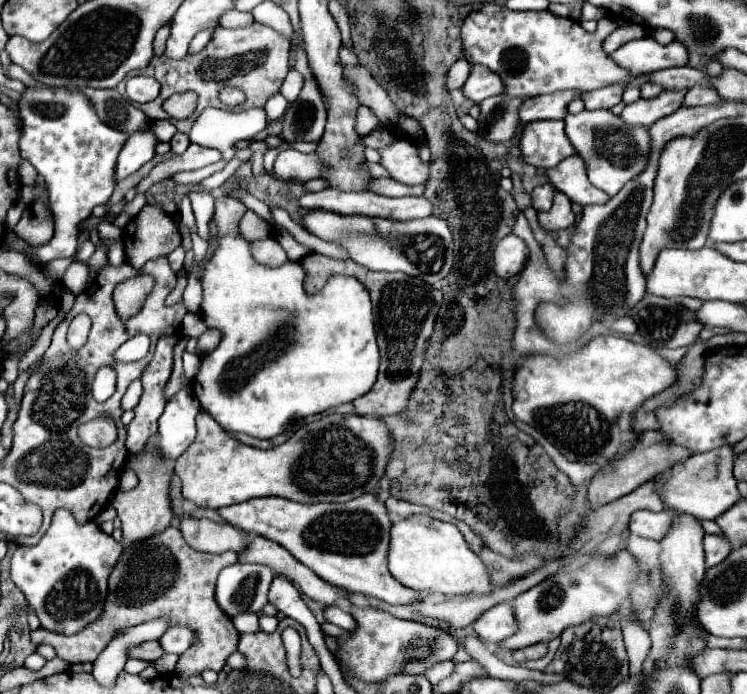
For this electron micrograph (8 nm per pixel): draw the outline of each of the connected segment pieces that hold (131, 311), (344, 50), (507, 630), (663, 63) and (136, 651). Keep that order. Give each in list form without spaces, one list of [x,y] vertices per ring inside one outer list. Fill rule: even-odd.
[[[137,274],[135,278],[119,284],[115,288],[115,306],[122,318],[129,318],[139,311],[145,296],[153,288],[153,278],[149,274]]]
[[[342,44],[341,48],[339,49],[339,57],[341,60],[341,64],[345,66],[357,66],[359,64],[359,60],[357,60],[357,56],[353,54],[353,50]]]
[[[497,604],[497,606],[485,610],[473,622],[473,630],[485,642],[497,644],[497,642],[505,640],[509,634],[513,634],[517,630],[517,622],[513,618],[511,606],[509,604]]]
[[[651,36],[625,42],[611,54],[611,58],[619,66],[623,66],[635,74],[651,74],[657,70],[673,68],[673,66],[685,66],[687,56],[689,54],[681,42],[675,40],[667,46],[661,46]]]
[[[143,642],[143,644],[139,644],[139,646],[129,648],[127,656],[129,656],[129,658],[141,658],[141,660],[153,662],[153,660],[157,660],[157,658],[163,656],[163,650],[161,650],[159,642]]]

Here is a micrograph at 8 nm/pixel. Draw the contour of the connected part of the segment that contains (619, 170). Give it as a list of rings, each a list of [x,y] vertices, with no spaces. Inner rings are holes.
[[[583,110],[579,114],[565,116],[565,132],[573,148],[583,156],[587,164],[587,176],[593,186],[609,196],[615,196],[627,180],[633,180],[643,172],[649,156],[649,134],[643,126],[627,126],[621,118],[609,110]]]

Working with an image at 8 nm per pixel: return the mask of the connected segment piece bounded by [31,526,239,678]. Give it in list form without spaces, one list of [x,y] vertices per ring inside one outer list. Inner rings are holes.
[[[169,526],[163,534],[153,536],[149,540],[137,542],[131,548],[123,550],[115,570],[109,576],[109,596],[105,602],[105,612],[99,620],[85,626],[81,632],[73,636],[63,636],[39,628],[31,632],[31,640],[35,644],[49,644],[57,650],[57,656],[67,664],[79,662],[95,662],[97,656],[111,642],[113,632],[125,630],[155,618],[171,618],[173,626],[189,628],[197,642],[181,654],[175,672],[183,678],[201,674],[203,670],[219,672],[225,666],[229,654],[237,650],[239,632],[235,630],[229,616],[221,612],[215,602],[215,582],[219,572],[235,564],[239,556],[235,552],[225,554],[205,554],[193,550],[185,540],[179,528]]]

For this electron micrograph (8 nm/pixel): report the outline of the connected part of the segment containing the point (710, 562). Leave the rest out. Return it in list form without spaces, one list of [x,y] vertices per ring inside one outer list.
[[[705,534],[703,538],[703,546],[705,546],[705,558],[707,558],[707,568],[717,566],[719,562],[723,562],[723,558],[731,552],[731,544],[727,542],[725,536],[721,534]]]

